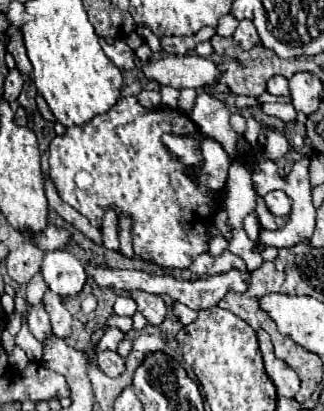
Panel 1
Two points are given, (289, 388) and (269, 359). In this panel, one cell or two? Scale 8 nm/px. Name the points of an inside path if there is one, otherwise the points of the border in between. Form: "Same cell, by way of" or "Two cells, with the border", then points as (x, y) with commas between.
Same cell, by way of (282, 383)

